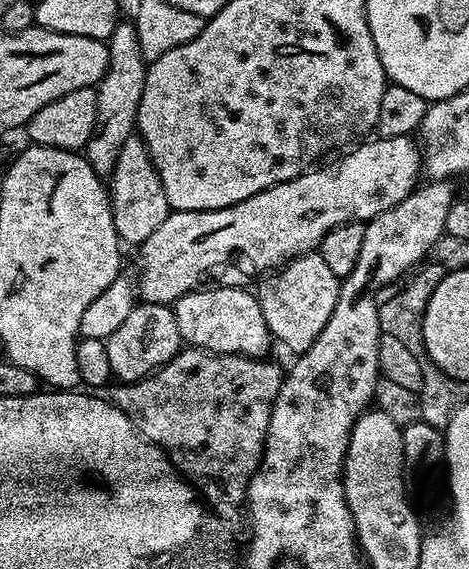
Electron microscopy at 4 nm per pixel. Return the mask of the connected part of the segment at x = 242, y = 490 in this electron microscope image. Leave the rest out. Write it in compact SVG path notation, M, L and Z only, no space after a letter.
M186 346L151 376L131 384L115 383L109 389L108 399L130 419L134 429L149 444L155 444L174 463L214 515L233 522L241 512L243 515L250 479L262 461L268 422L272 418L272 406L283 375L284 368L273 364L270 358L219 356L217 352L207 352L204 348Z

